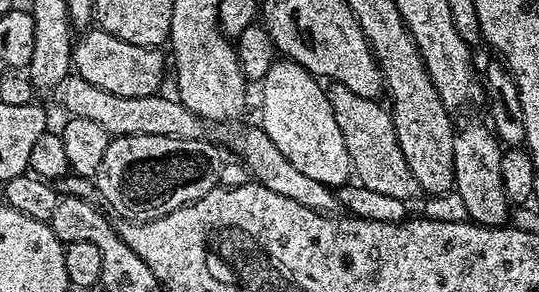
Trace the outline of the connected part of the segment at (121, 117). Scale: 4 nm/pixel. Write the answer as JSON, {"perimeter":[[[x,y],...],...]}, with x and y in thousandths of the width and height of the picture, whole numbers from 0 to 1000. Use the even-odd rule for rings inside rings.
{"perimeter":[[[132,253],[124,267],[117,267],[109,305],[113,325],[113,356],[122,370],[128,397],[145,397],[147,404],[161,404],[167,418],[176,418],[182,432],[191,432],[191,445],[199,445],[204,469],[213,466],[301,466],[302,473],[340,473],[341,479],[371,479],[375,476],[377,414],[362,390],[354,390],[354,377],[347,377],[347,363],[340,363],[336,346],[319,325],[293,322],[288,329],[267,329],[265,336],[221,336],[221,322],[206,322],[200,308],[184,308],[184,295],[169,295],[169,281],[161,281],[154,264]]]}

